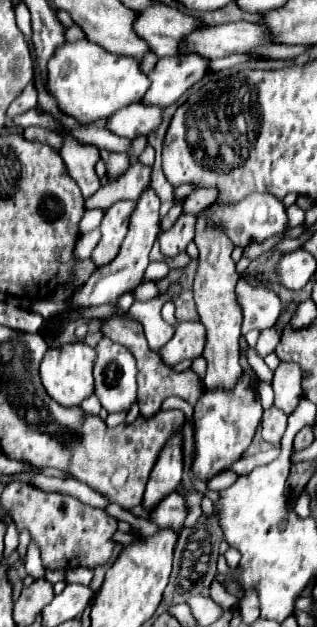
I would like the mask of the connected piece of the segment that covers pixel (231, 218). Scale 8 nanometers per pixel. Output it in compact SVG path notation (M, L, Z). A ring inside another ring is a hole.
M252 193L238 203L218 203L206 209L206 223L212 229L220 229L234 247L246 249L250 243L262 243L274 235L282 235L288 229L288 215L280 199L270 193Z

